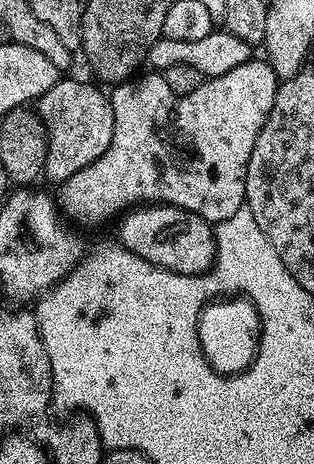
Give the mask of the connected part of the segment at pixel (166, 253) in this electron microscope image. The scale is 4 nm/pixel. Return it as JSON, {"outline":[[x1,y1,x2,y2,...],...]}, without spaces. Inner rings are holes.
{"outline":[[140,204,118,219,118,245,149,260,149,264,178,274,205,274,215,262,215,232,212,223,176,206]]}

